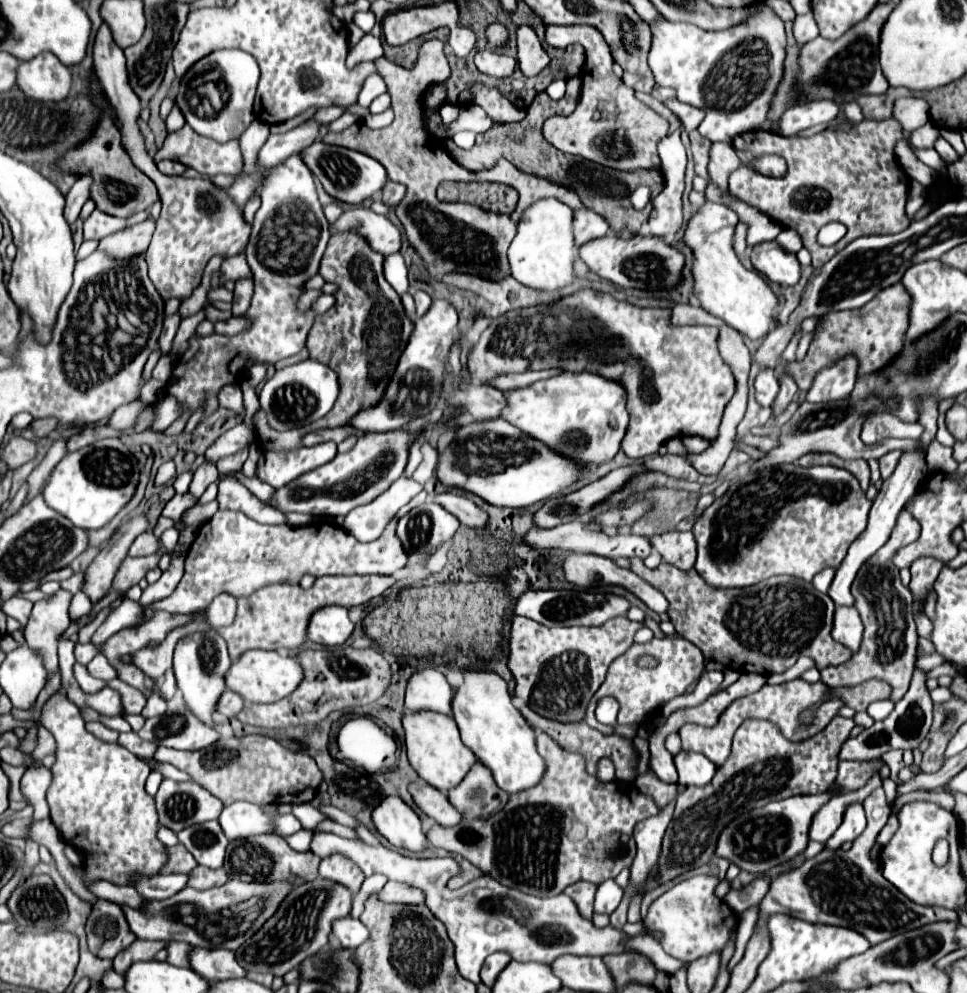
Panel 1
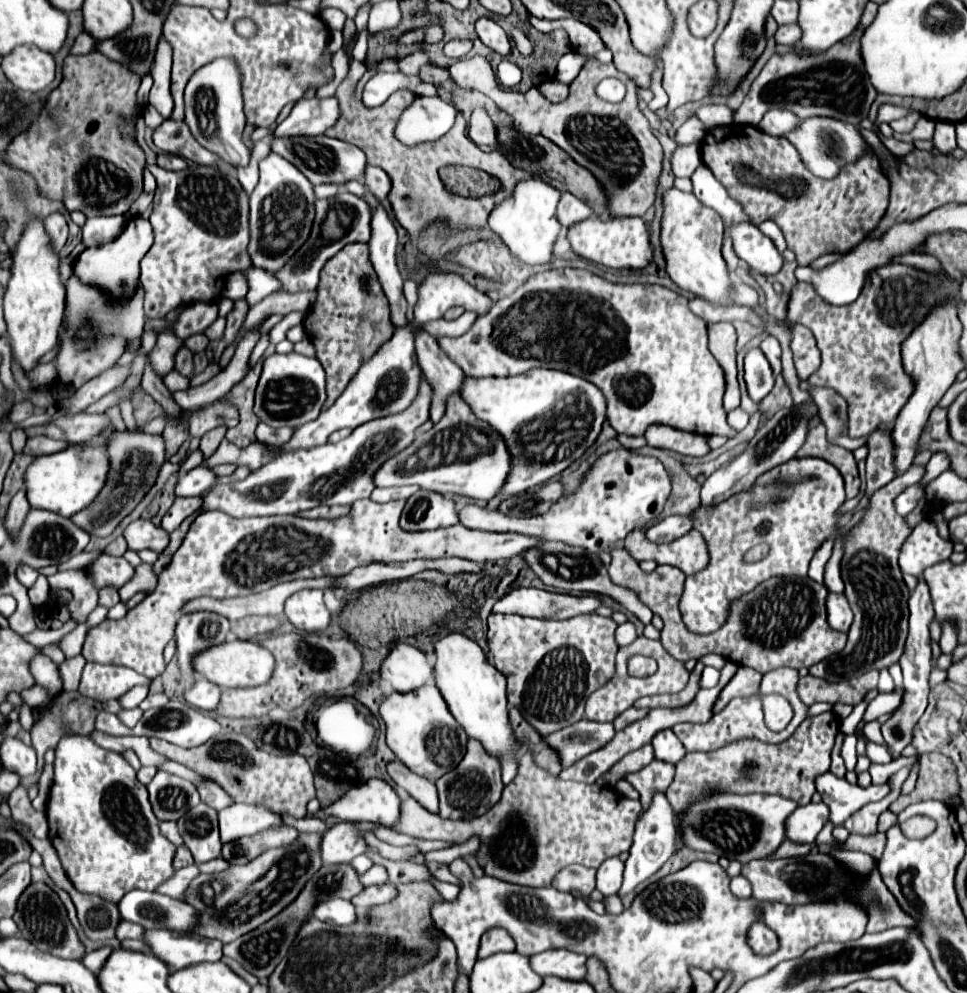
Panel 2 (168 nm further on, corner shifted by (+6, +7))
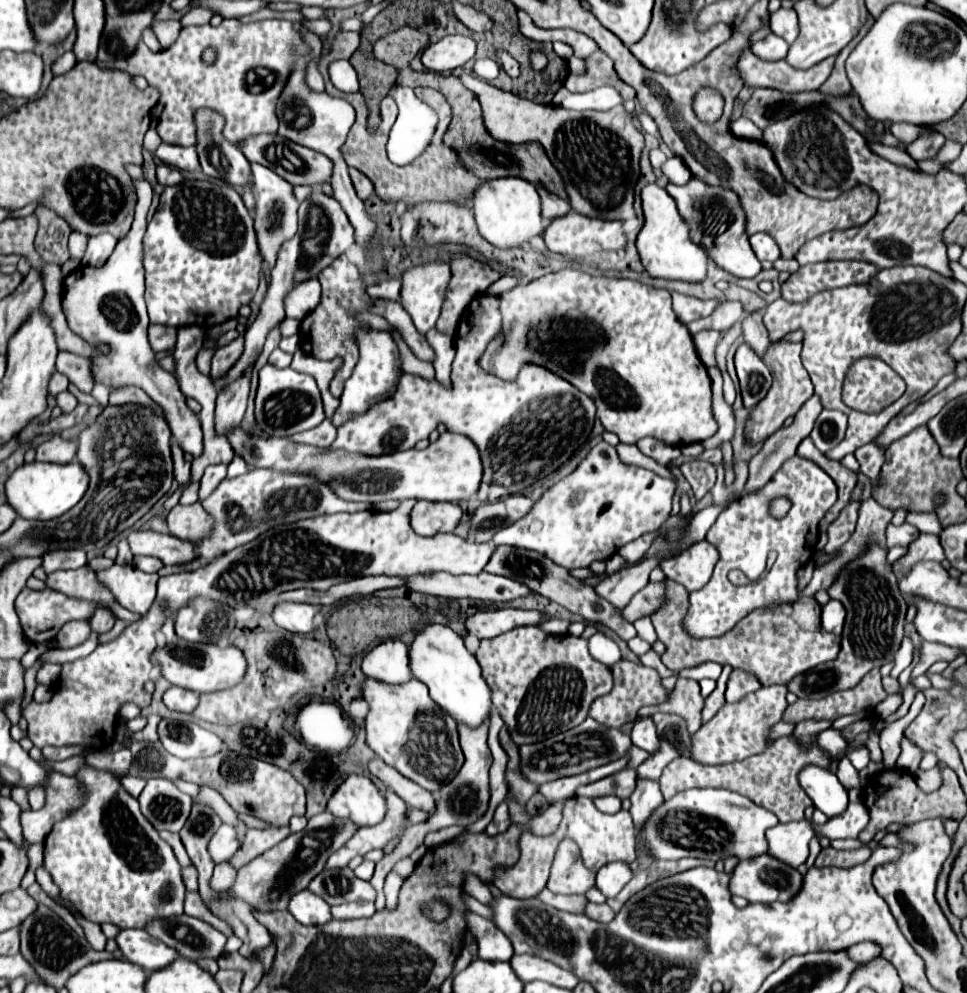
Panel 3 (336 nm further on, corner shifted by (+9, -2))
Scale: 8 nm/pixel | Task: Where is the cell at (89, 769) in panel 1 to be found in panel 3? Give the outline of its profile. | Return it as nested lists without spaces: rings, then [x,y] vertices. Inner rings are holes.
[[[82,766],[76,774],[86,784],[84,806],[60,820],[44,842],[44,864],[42,868],[52,876],[52,882],[60,888],[60,896],[68,900],[86,920],[104,924],[110,922],[118,928],[144,928],[154,918],[180,916],[184,910],[186,886],[182,882],[182,866],[178,864],[172,848],[160,838],[154,826],[140,814],[138,800],[122,796],[116,800],[122,786],[106,770]]]

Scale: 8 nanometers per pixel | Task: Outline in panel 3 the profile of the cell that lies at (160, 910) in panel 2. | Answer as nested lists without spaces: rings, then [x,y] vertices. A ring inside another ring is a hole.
[[[188,914],[172,916],[166,920],[152,920],[148,922],[146,932],[154,934],[154,938],[162,940],[180,956],[190,958],[194,962],[204,958],[218,960],[224,954],[224,946],[228,940],[210,924]]]

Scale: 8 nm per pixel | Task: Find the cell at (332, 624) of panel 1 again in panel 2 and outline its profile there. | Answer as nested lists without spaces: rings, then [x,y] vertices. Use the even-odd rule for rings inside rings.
[[[301,589],[285,601],[287,619],[301,631],[325,631],[331,623],[331,613],[323,603],[321,589]]]

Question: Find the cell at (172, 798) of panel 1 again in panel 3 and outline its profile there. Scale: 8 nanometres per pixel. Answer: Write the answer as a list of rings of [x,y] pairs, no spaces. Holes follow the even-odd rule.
[[[164,778],[148,780],[142,794],[138,796],[138,802],[142,814],[158,832],[178,832],[188,820],[192,806],[192,798],[180,792],[174,782]]]

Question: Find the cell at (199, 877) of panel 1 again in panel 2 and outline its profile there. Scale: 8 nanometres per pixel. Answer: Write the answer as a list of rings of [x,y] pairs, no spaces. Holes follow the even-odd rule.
[[[217,857],[217,859],[213,859],[213,861],[207,861],[207,863],[199,863],[197,865],[197,869],[201,871],[201,873],[219,873],[219,871],[225,871],[229,865],[227,865],[227,861],[223,861],[221,857]]]

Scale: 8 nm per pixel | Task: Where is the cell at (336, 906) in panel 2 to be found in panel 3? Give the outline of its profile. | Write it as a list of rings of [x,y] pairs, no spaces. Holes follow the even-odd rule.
[[[308,888],[302,890],[300,894],[294,894],[288,902],[290,914],[300,920],[306,926],[320,926],[324,922],[330,922],[330,906],[316,894],[312,894]]]

